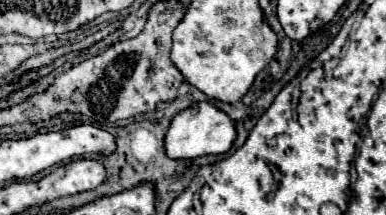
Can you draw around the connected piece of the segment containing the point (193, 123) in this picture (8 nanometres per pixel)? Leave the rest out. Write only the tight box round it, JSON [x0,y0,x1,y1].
[165,101,237,159]

